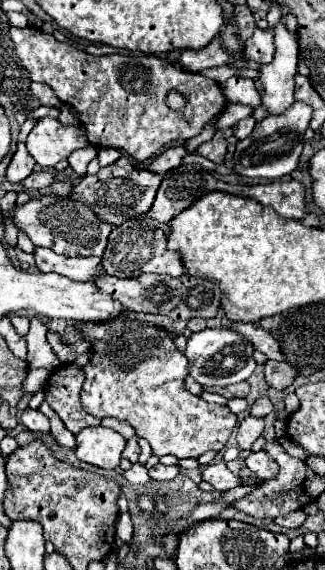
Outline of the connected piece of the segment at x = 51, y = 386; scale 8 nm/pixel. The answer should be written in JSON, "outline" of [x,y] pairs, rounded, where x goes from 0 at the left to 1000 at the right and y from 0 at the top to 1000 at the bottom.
{"outline":[[[188,640],[157,654],[138,675],[138,704],[194,735],[200,749],[225,763],[237,763],[262,749],[311,746],[311,735],[292,735],[286,728],[255,721],[255,711],[243,704],[255,668],[262,658],[243,644]]]}

